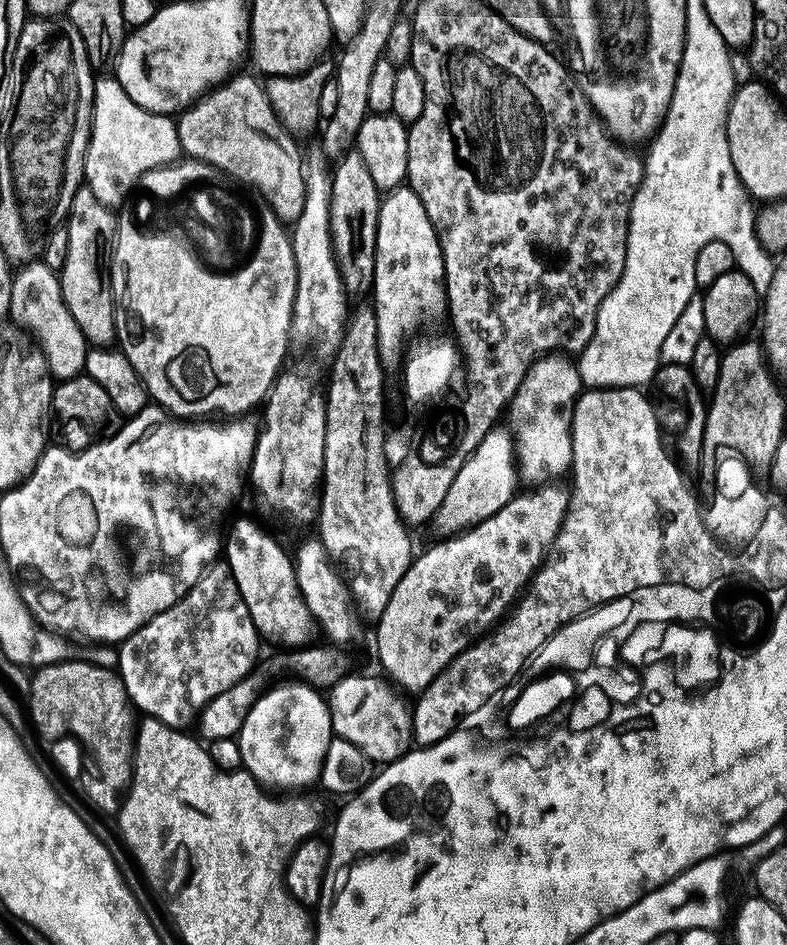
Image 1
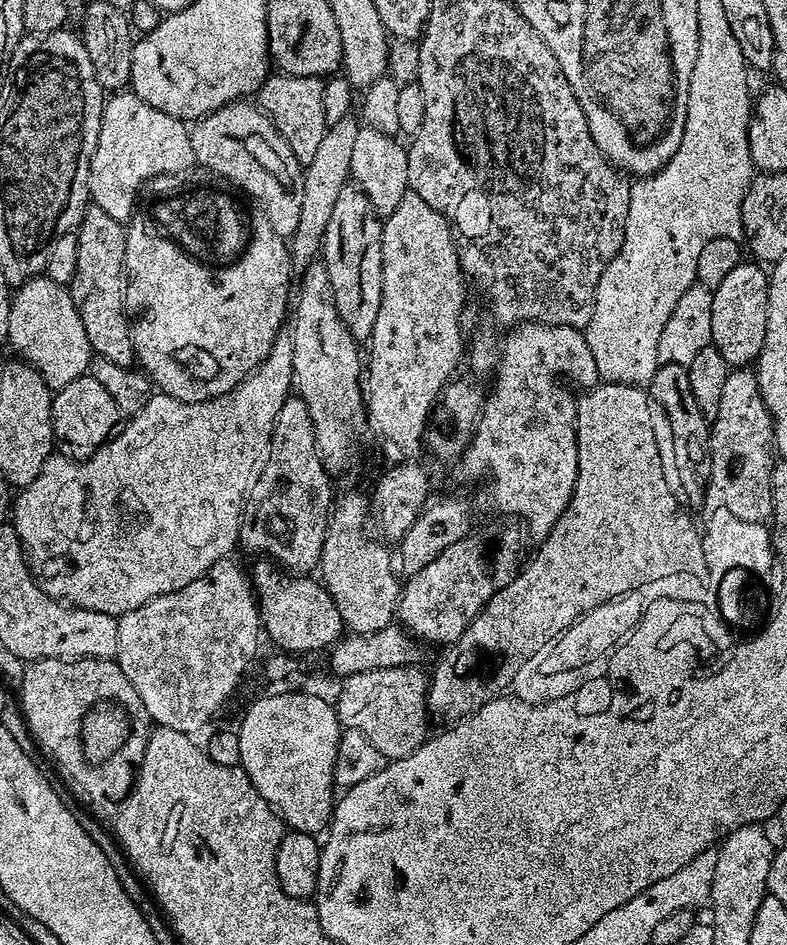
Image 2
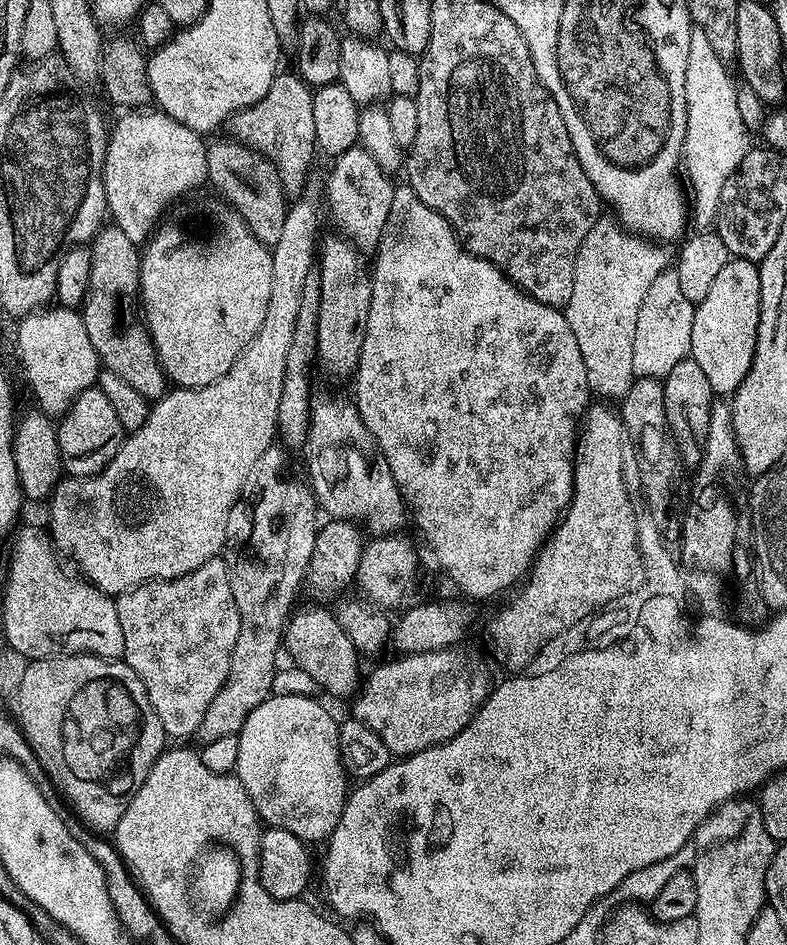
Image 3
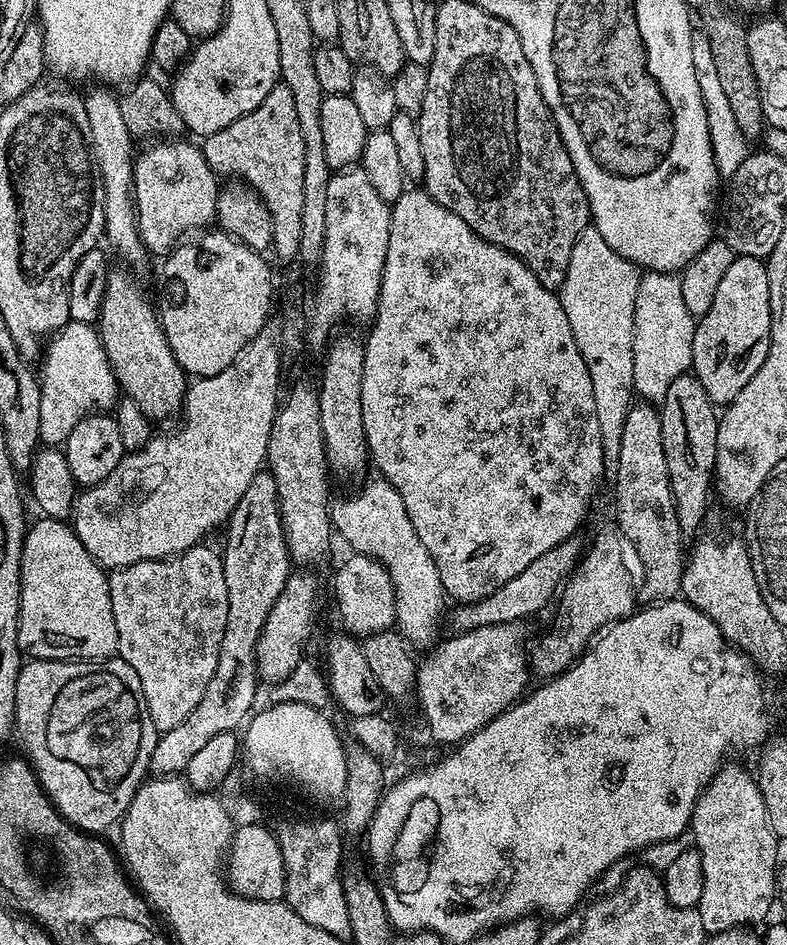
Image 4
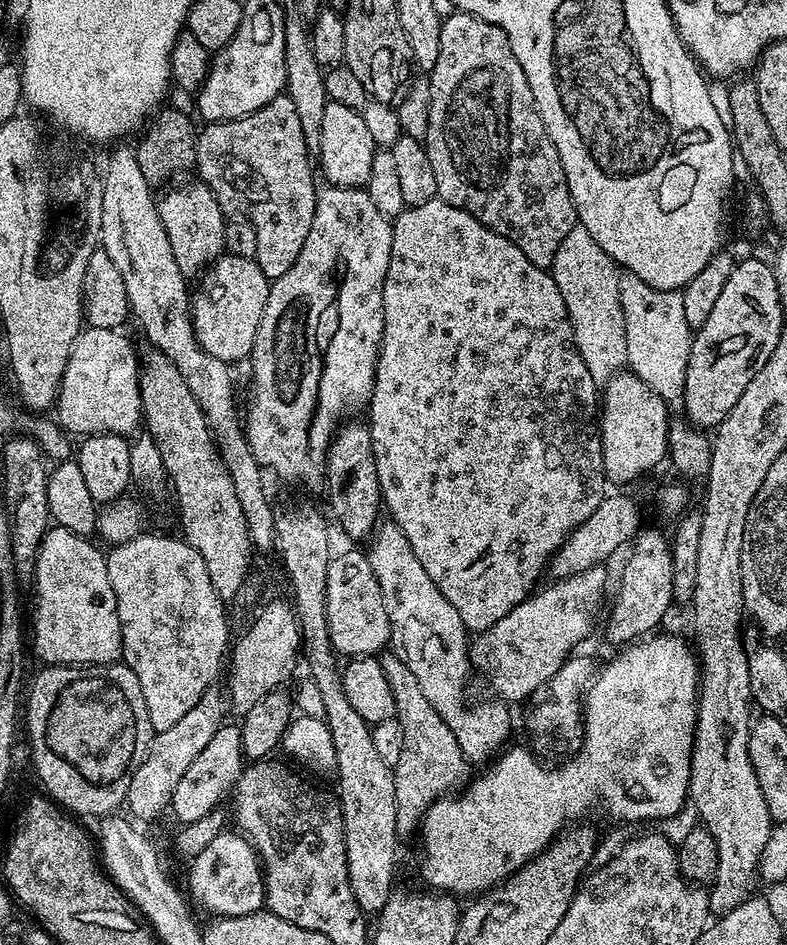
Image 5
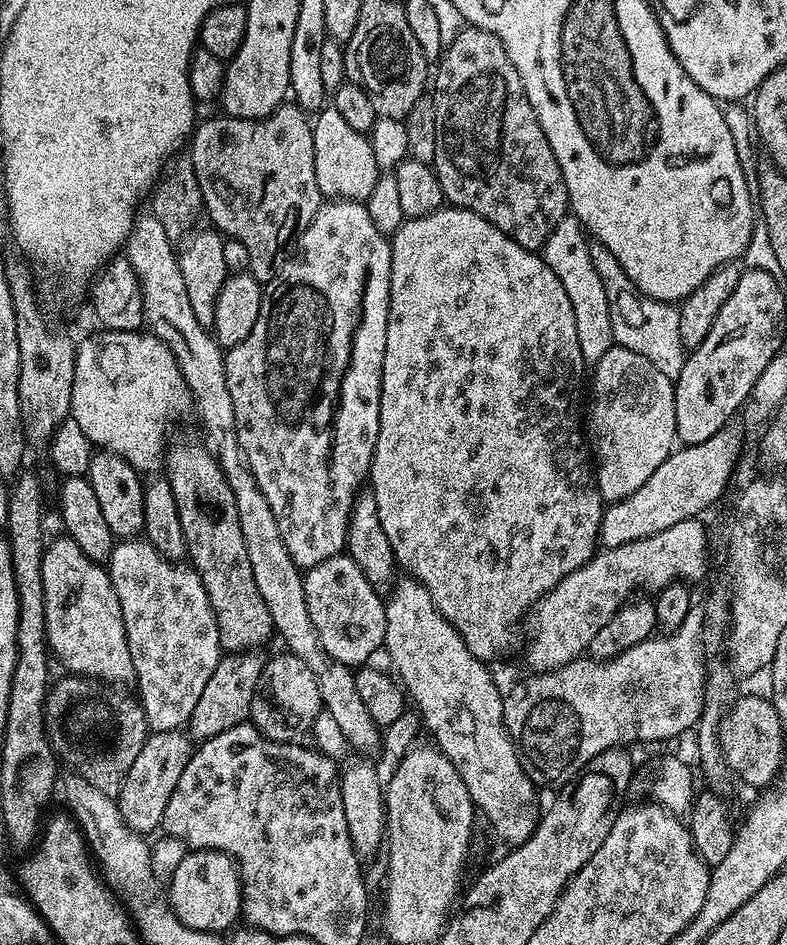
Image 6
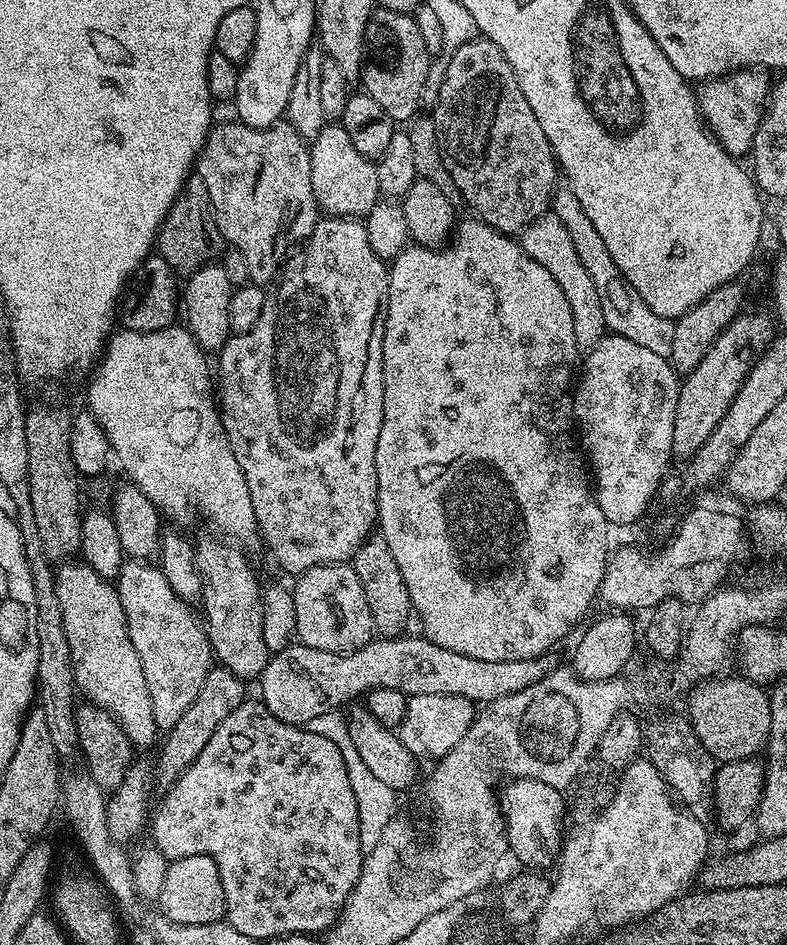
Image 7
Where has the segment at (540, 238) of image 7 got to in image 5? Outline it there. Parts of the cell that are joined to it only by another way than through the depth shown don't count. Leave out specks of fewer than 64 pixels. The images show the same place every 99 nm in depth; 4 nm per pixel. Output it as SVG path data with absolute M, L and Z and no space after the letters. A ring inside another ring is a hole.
M577 226L570 230L570 234L566 234L566 238L562 238L562 246L558 246L558 254L554 254L550 271L558 286L558 294L562 294L562 302L566 302L578 354L582 354L582 362L586 362L586 370L590 370L590 378L594 378L597 386L604 386L628 362L626 318L622 318L622 301L618 298L618 278L621 269L610 258L610 254L606 254L606 250L602 250L602 246L598 246L598 242L590 238L585 228Z

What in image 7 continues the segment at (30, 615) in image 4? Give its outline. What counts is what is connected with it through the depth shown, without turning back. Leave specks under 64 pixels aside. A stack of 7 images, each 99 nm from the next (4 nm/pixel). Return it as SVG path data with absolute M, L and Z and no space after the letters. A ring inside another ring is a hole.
M64 562L55 569L58 599L62 606L62 621L66 630L70 653L73 658L73 673L76 675L76 687L91 703L105 708L122 726L126 738L133 749L148 748L156 740L158 729L154 722L154 702L150 702L150 690L146 686L146 674L142 674L142 662L134 642L130 642L126 614L122 602L116 593L115 583L103 580L90 566L83 562Z

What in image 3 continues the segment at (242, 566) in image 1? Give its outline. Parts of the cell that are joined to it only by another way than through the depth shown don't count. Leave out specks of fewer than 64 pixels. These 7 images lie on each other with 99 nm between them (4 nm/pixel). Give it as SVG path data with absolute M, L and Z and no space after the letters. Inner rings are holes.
M312 606L293 611L284 630L283 647L293 660L318 687L332 696L355 697L361 683L362 657L354 642L346 638L346 630L338 622L335 611L328 606Z

